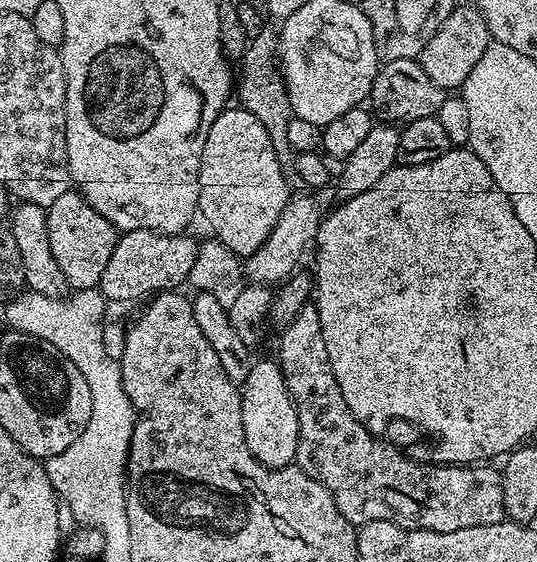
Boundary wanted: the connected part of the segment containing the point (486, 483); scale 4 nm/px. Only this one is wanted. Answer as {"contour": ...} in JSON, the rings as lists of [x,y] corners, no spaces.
{"contour":[[[310,301],[305,303],[303,309],[299,309],[299,317],[295,317],[295,321],[291,321],[291,325],[283,328],[280,335],[281,340],[277,343],[275,361],[281,367],[281,372],[287,385],[287,393],[291,397],[299,417],[299,445],[297,446],[296,466],[300,467],[303,473],[307,473],[315,481],[319,481],[319,485],[323,485],[327,489],[327,493],[331,493],[331,497],[335,497],[335,505],[339,505],[339,513],[343,513],[343,517],[347,517],[349,523],[360,525],[370,523],[371,521],[391,521],[391,525],[399,525],[408,531],[455,533],[455,529],[475,529],[475,525],[495,525],[506,518],[505,506],[503,505],[503,481],[501,480],[501,472],[496,466],[493,468],[493,465],[434,465],[429,461],[419,463],[415,459],[408,459],[403,452],[396,451],[391,444],[384,443],[381,437],[366,429],[349,412],[347,401],[343,401],[343,393],[339,389],[339,381],[335,381],[335,373],[331,369],[331,361],[327,357],[327,341],[323,341],[323,329],[319,325],[319,313],[317,312],[316,302]]]}

